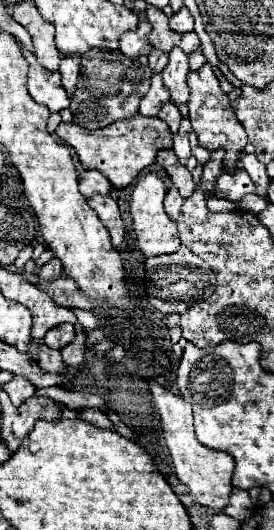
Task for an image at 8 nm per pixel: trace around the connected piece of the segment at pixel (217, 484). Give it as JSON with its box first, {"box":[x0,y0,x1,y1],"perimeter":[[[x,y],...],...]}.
{"box":[148,380,234,512],"perimeter":[[[152,380],[148,382],[148,386],[150,386],[150,392],[154,396],[154,406],[156,406],[160,418],[162,418],[164,438],[166,438],[166,444],[170,448],[178,480],[184,482],[190,488],[190,492],[198,498],[198,502],[202,506],[208,506],[208,508],[220,512],[222,508],[228,506],[228,498],[232,494],[230,478],[232,478],[232,472],[234,472],[234,458],[230,458],[230,454],[226,454],[226,452],[210,450],[210,448],[202,446],[200,442],[196,442],[190,404],[182,402],[180,396],[174,396],[174,394],[166,392],[164,388],[160,388]]]}

